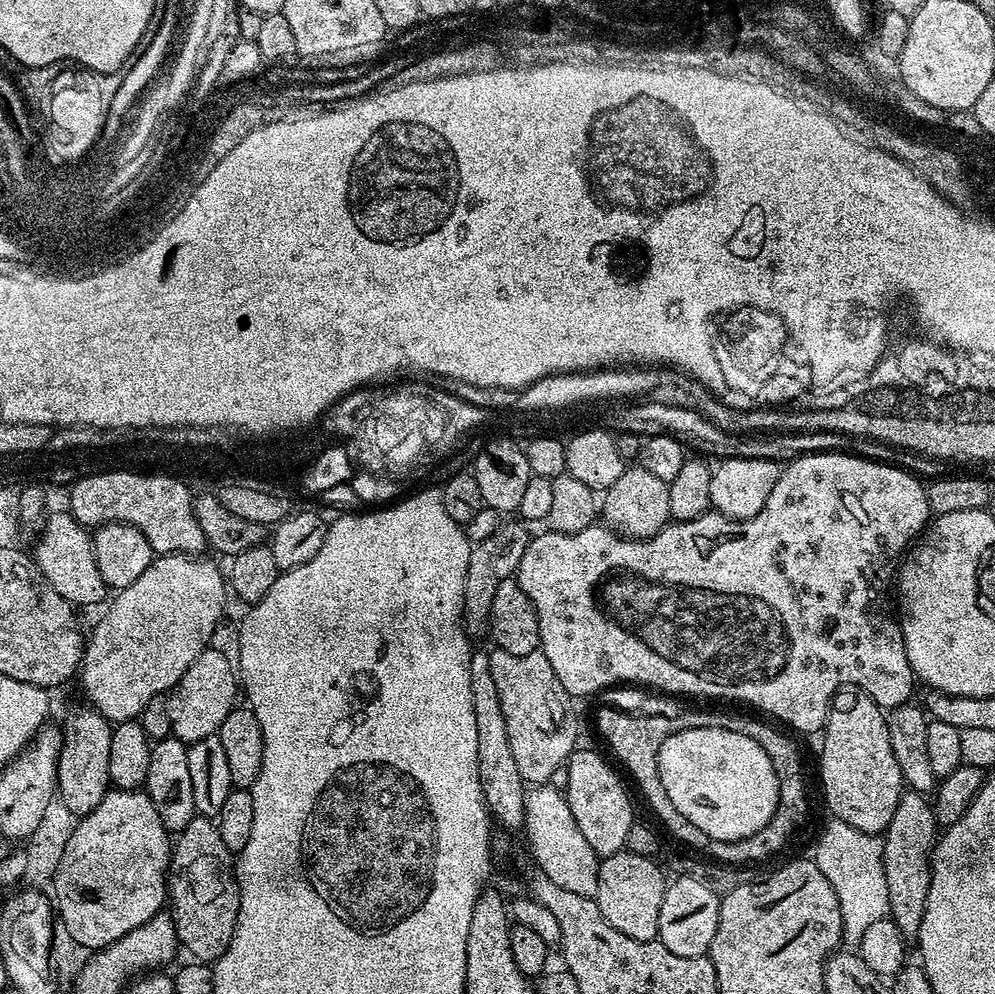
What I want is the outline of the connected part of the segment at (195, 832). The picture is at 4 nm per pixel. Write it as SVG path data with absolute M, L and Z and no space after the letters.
M197 814L193 820L187 824L181 832L175 837L174 847L172 850L172 861L168 863L168 879L166 881L166 896L170 901L170 911L173 919L176 921L177 939L184 948L189 952L189 957L195 958L200 962L214 962L224 951L230 946L230 942L234 938L234 930L238 922L238 910L240 909L240 887L236 881L236 865L234 863L234 853L226 846L226 842L222 842L222 834L220 833L219 823L215 819Z

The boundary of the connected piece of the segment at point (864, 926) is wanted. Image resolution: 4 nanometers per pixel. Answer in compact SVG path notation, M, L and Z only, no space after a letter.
M832 818L829 821L816 844L814 859L818 870L826 874L826 882L834 886L834 894L838 894L845 937L859 942L874 922L888 916L884 842L879 835L863 832L841 820Z

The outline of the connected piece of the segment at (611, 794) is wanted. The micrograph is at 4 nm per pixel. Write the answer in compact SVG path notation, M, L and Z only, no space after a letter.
M584 746L577 747L568 757L566 767L568 770L566 795L570 814L574 814L578 830L582 830L582 838L590 842L590 850L594 850L600 858L625 851L627 835L630 834L634 817L632 800L628 797L629 785L627 783L624 785L620 781L621 773L619 771L616 773L598 753L591 752Z

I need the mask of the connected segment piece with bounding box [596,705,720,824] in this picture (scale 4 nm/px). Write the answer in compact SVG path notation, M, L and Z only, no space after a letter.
M603 705L599 707L596 714L596 726L606 742L607 746L612 750L613 754L624 763L623 771L630 777L634 772L636 775L631 777L631 783L637 785L639 795L645 792L648 795L642 798L643 803L647 804L652 800L651 807L656 804L656 809L651 815L659 820L662 816L668 816L668 820L672 820L672 824L676 824L676 816L678 812L672 812L672 808L668 808L668 801L664 800L666 789L662 784L656 784L656 776L658 775L658 750L662 746L662 742L670 736L670 734L684 732L686 729L712 729L720 728L720 710L694 710L688 708L684 713L674 718L664 718L664 716L646 716L640 717L634 714L620 712L616 708Z

